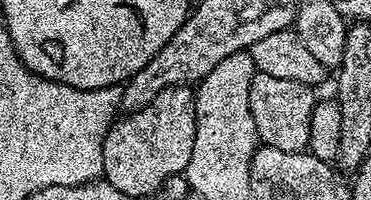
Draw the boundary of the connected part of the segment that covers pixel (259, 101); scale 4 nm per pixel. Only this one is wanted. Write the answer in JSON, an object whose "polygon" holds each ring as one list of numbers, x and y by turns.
{"polygon":[[256,72,249,86,249,110,253,114,253,126,260,141,266,147,290,152,302,152,309,142,309,121,313,118,316,89,309,84,289,82,289,78,273,78,264,72]]}

